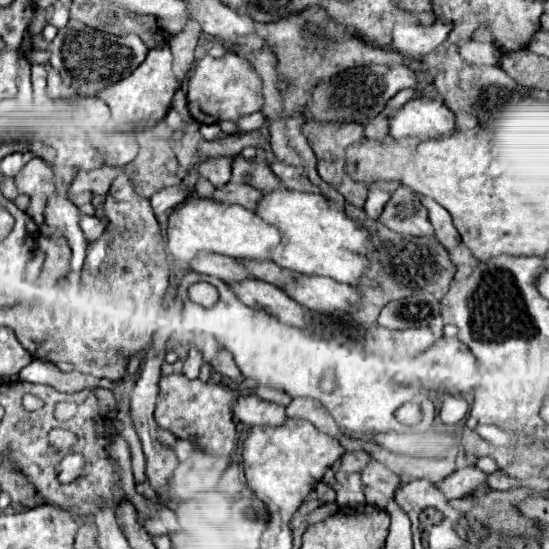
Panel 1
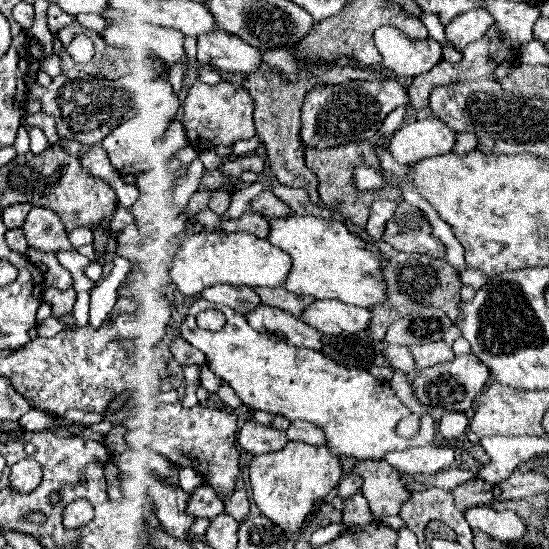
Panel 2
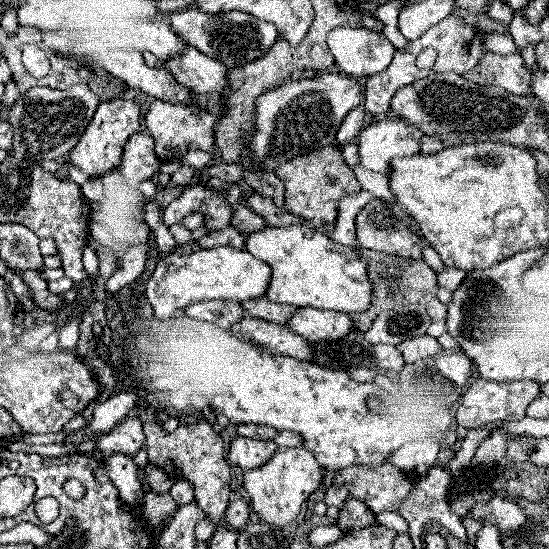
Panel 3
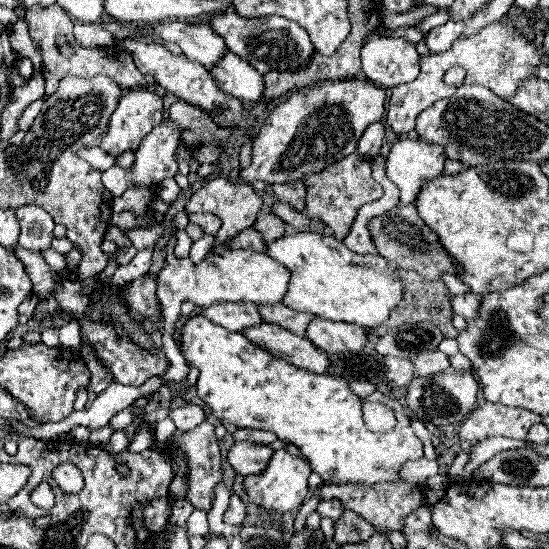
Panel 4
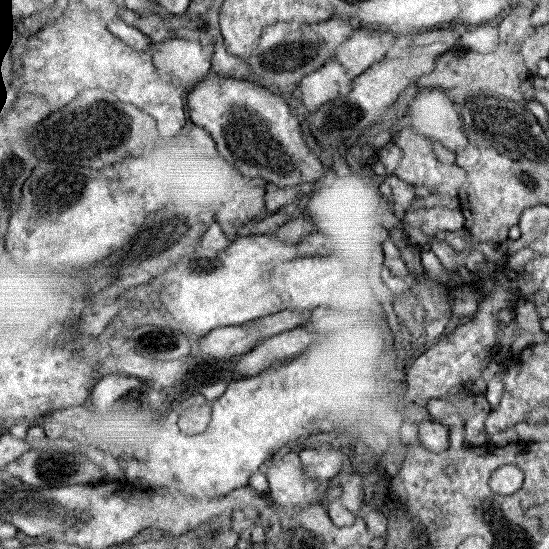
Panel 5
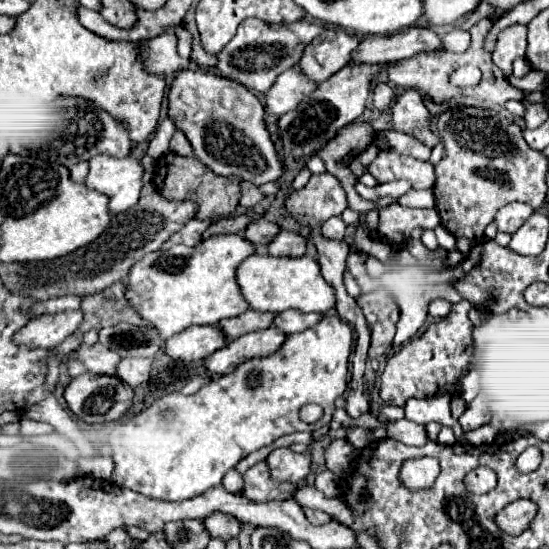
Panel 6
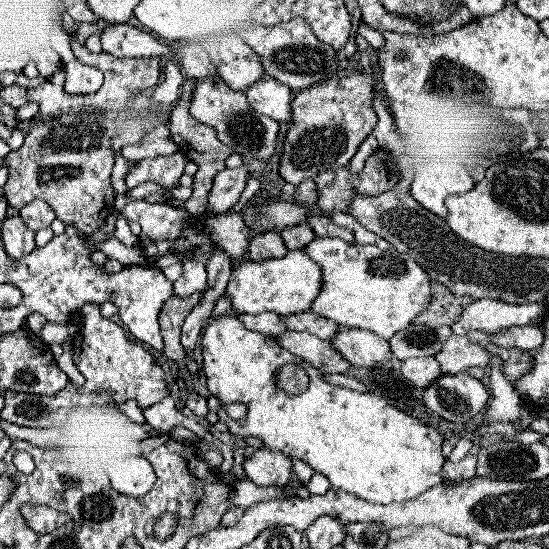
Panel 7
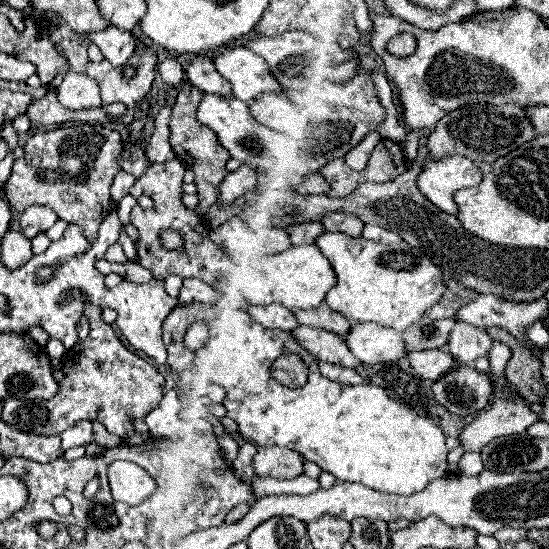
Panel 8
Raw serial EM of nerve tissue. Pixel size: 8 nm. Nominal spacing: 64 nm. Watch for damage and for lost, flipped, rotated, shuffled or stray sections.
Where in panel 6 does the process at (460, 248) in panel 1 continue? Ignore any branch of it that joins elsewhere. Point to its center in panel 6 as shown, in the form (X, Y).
(49, 331)

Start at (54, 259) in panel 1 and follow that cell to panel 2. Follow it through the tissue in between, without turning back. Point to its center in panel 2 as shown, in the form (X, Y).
(62, 302)

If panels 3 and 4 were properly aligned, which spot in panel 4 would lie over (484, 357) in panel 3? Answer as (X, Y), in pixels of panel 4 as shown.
(487, 378)

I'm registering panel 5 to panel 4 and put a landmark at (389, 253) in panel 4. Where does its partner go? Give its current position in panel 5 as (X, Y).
(183, 255)

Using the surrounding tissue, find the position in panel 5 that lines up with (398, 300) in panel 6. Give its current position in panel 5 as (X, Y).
(423, 301)

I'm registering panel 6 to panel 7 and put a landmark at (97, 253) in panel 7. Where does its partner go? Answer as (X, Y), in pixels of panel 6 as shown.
(451, 253)

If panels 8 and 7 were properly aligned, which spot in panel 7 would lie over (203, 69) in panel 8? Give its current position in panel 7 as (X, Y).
(205, 62)

